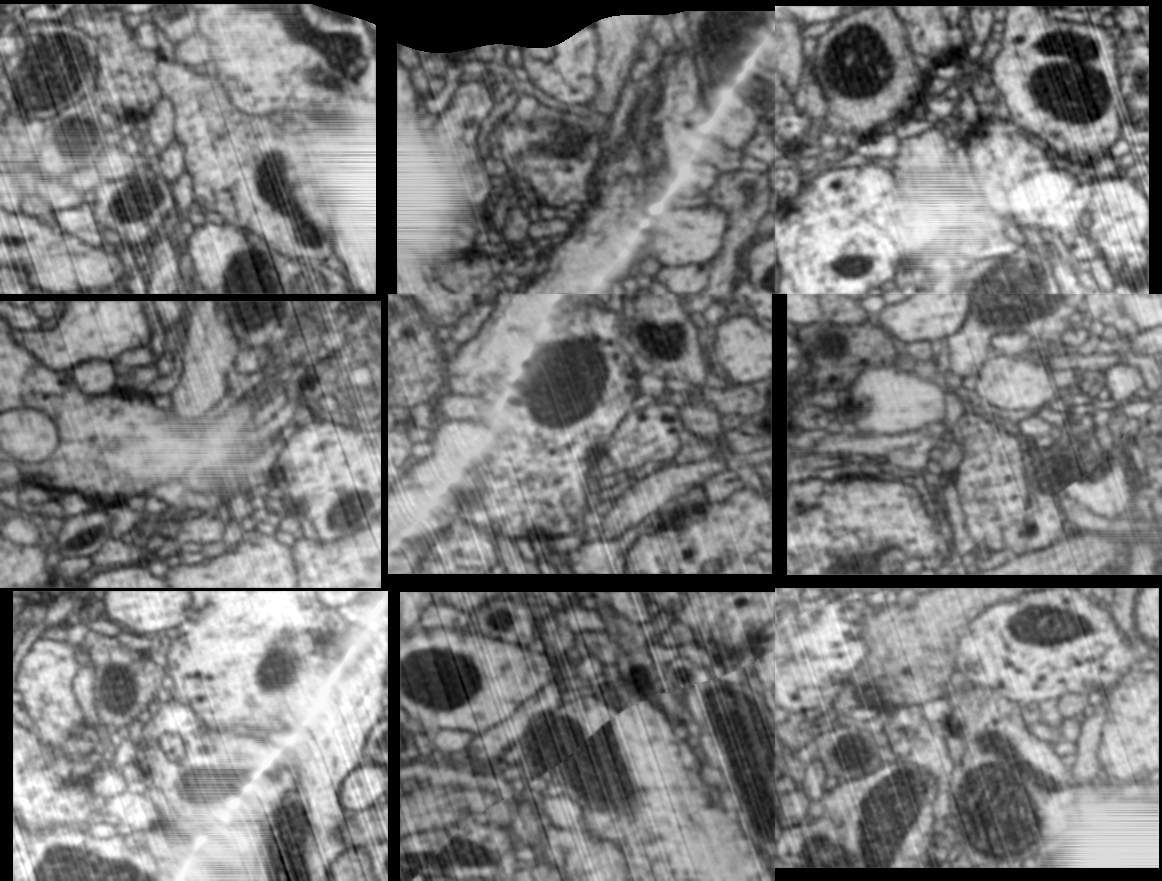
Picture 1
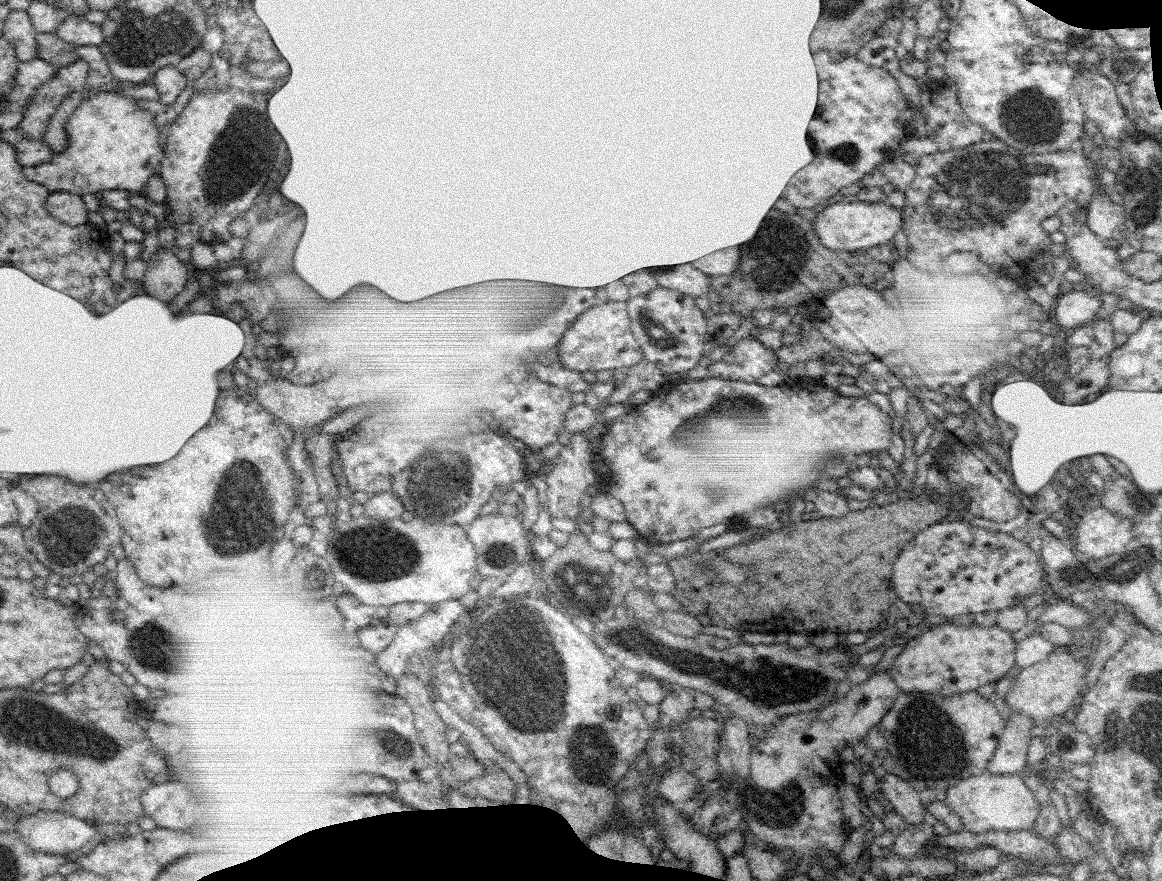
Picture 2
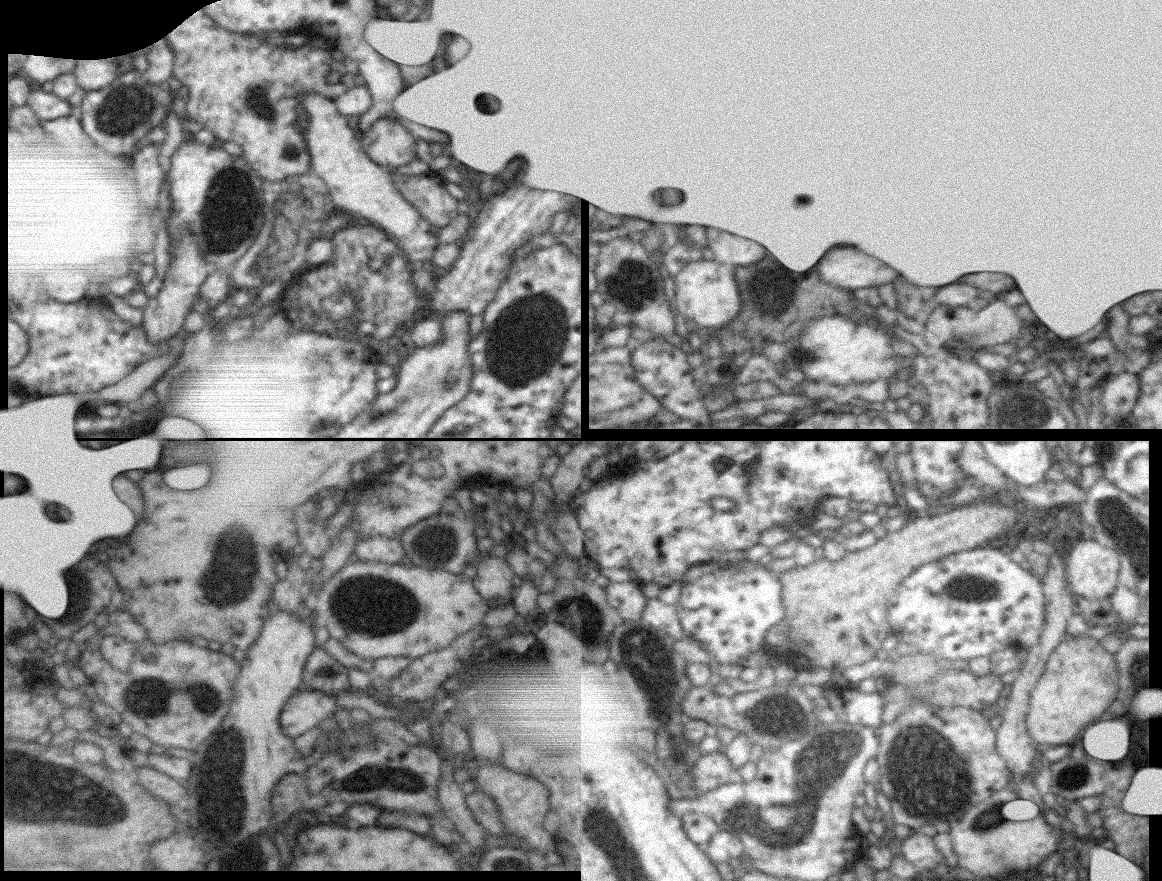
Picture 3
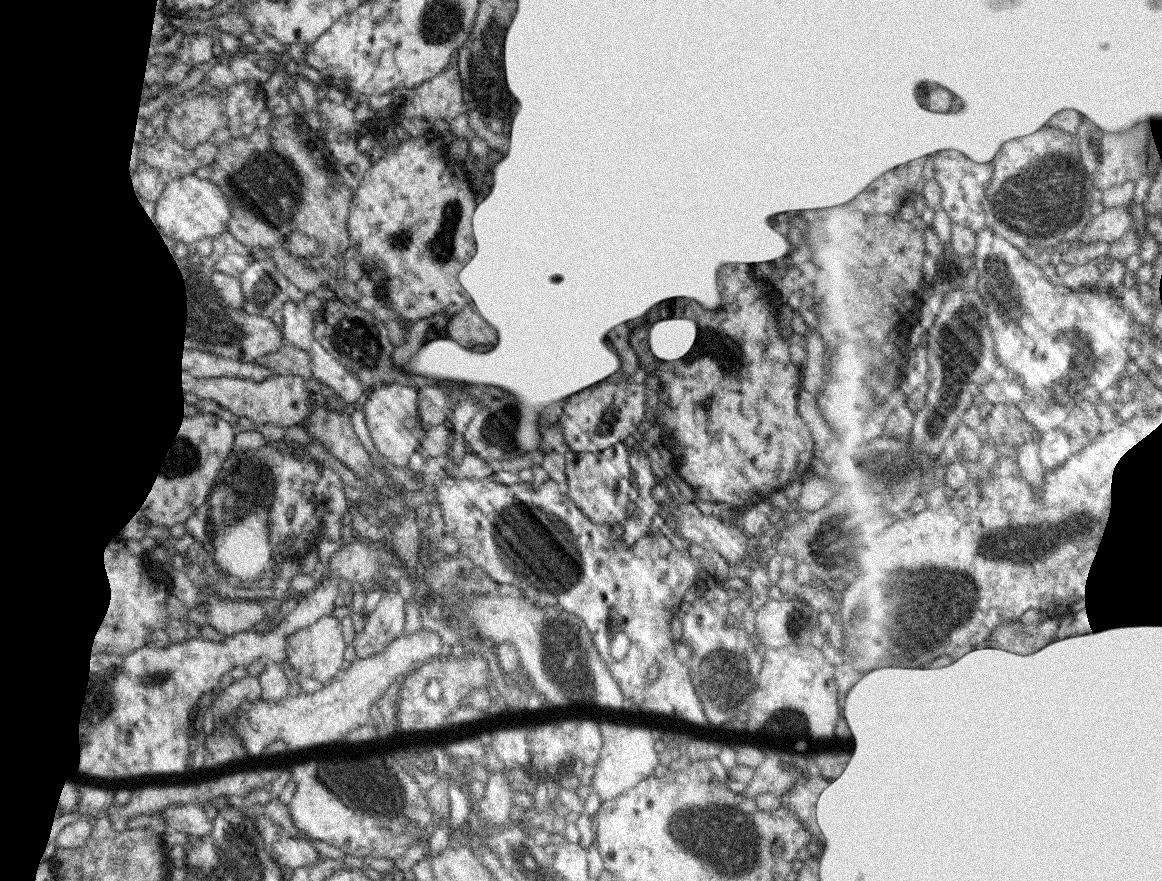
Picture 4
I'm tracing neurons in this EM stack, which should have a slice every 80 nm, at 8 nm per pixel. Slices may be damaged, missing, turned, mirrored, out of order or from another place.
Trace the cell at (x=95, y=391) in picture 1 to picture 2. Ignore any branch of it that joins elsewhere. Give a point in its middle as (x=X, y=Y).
(x=69, y=208)

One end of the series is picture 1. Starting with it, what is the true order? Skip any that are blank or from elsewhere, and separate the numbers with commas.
1, 3, 4, 2

